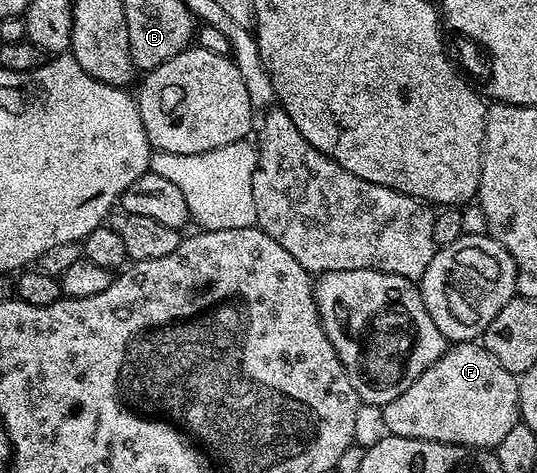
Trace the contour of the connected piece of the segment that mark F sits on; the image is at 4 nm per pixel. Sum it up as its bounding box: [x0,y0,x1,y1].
[382,342,520,450]

